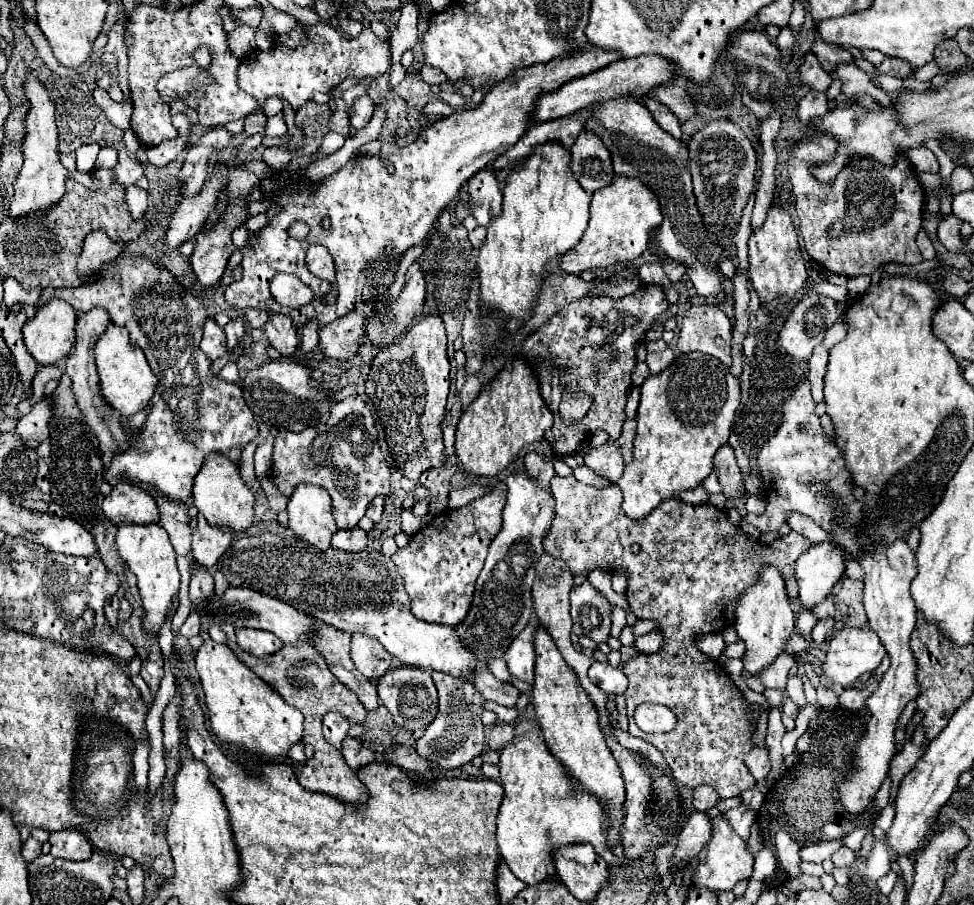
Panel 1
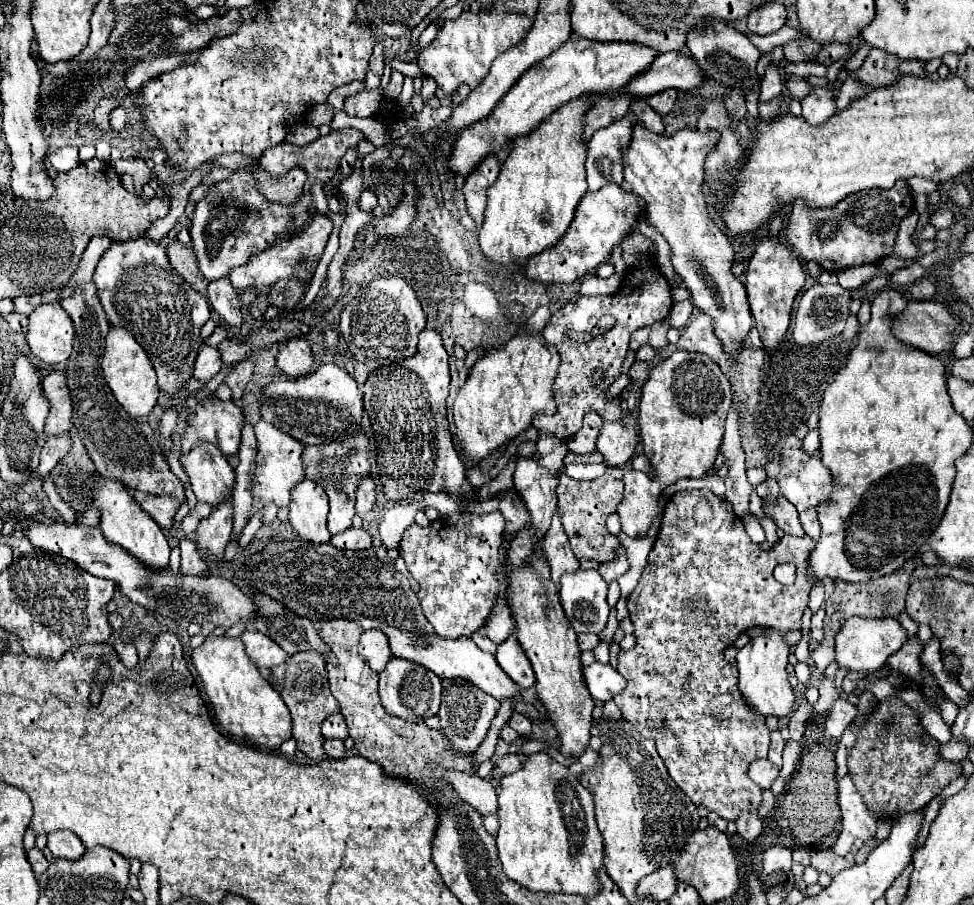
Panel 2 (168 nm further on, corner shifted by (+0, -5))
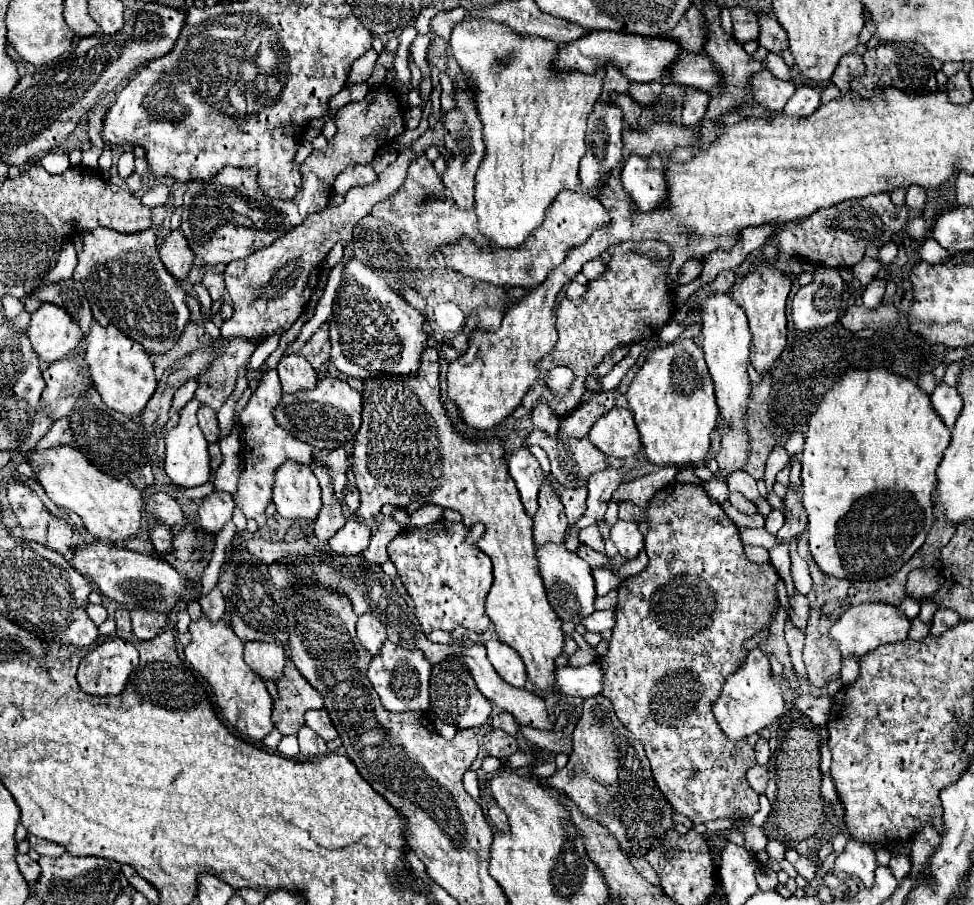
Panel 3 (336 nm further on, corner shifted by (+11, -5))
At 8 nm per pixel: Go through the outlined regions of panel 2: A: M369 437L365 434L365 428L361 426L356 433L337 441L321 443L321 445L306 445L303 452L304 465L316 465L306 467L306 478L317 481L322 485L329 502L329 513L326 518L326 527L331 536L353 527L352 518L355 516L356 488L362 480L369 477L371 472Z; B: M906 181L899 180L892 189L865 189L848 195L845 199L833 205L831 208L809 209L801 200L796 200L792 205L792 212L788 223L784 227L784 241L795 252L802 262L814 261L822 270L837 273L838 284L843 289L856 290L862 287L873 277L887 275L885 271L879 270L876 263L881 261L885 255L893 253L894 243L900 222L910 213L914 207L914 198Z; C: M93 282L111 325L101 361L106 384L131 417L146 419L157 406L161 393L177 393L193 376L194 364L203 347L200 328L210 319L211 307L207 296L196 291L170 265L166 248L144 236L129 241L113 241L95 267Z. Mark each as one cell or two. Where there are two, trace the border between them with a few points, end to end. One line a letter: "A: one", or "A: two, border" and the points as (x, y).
A: one
B: two, border (875, 264), (866, 263), (849, 266), (842, 268), (838, 273)
C: two, border (111, 326), (124, 327), (141, 346), (151, 362), (156, 374), (156, 384), (162, 392)

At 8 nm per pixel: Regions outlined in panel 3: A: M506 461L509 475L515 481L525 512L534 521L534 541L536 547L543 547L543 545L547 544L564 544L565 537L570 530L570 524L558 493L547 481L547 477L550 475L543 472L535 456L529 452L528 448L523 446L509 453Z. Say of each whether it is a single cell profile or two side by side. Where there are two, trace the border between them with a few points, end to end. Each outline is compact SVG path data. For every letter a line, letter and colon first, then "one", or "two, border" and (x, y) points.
A: two, border (548, 484), (545, 483), (537, 494), (537, 508), (532, 517)

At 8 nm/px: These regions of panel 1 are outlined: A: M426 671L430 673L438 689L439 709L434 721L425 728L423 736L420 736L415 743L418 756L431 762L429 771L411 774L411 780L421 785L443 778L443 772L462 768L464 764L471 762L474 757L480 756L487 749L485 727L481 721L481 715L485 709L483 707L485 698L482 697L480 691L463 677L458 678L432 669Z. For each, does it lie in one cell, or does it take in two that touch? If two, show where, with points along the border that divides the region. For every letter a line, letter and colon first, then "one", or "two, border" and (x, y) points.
A: one

